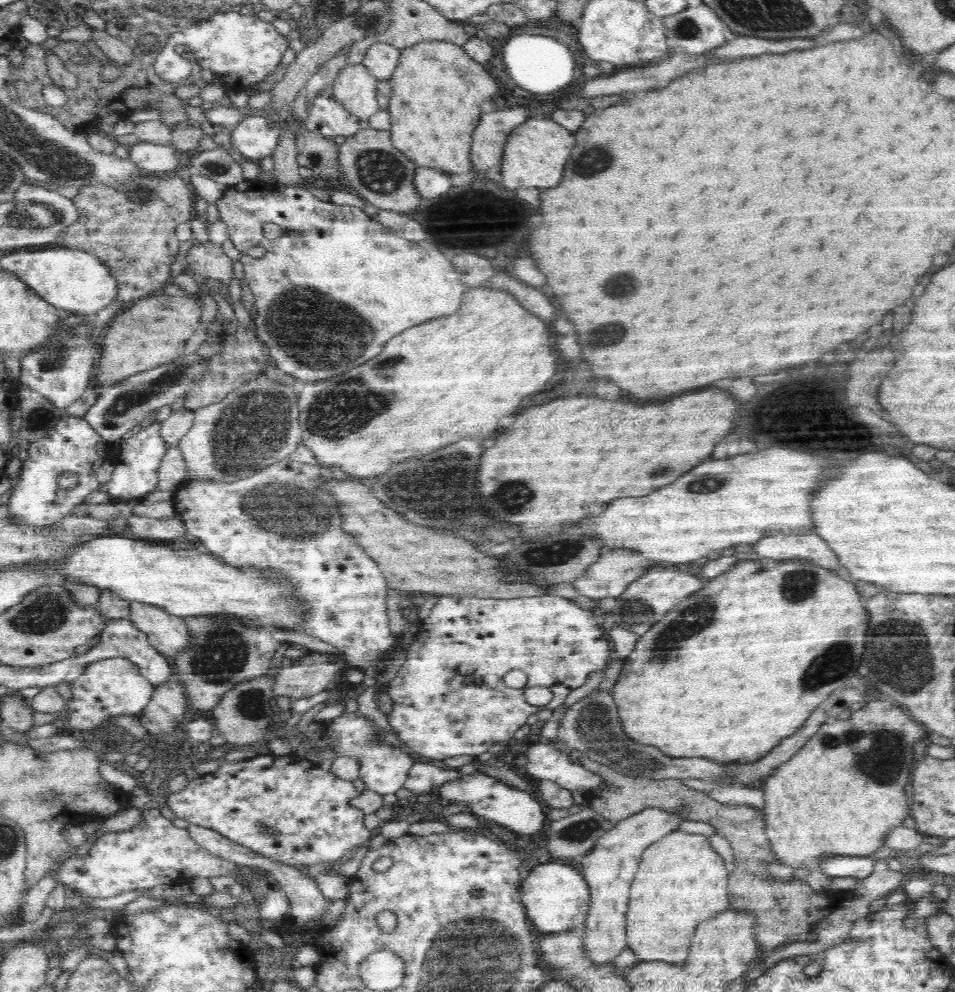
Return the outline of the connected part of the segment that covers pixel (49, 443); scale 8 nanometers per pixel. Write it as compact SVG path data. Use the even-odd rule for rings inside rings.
M65 416L61 421L43 438L30 443L27 448L28 459L23 462L21 475L12 489L8 502L10 515L24 525L40 526L51 525L62 517L72 514L72 509L84 502L86 496L98 493L100 481L96 478L96 470L107 460L110 460L111 446L85 421L82 417ZM64 472L70 472L78 477L78 484L72 490L63 490L57 486L58 476Z

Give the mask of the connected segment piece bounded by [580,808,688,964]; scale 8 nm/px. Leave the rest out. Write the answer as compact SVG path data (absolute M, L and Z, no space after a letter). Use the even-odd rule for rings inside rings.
M648 808L639 814L616 822L580 860L584 881L589 888L589 909L584 927L585 957L593 964L606 964L626 949L626 912L628 888L636 878L636 870L643 852L660 838L664 838L686 821L686 810L670 814L664 810Z

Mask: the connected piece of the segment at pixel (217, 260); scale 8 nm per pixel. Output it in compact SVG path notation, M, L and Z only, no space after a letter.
M198 243L185 254L187 262L187 272L193 276L213 278L222 281L228 286L230 280L234 278L232 273L232 259L228 257L220 245L210 243Z

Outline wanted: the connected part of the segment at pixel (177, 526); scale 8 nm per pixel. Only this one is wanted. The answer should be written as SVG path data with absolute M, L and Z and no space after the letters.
M133 514L128 518L128 525L128 532L124 532L128 538L150 542L166 543L166 538L171 541L187 531L184 521L178 516L156 519Z

